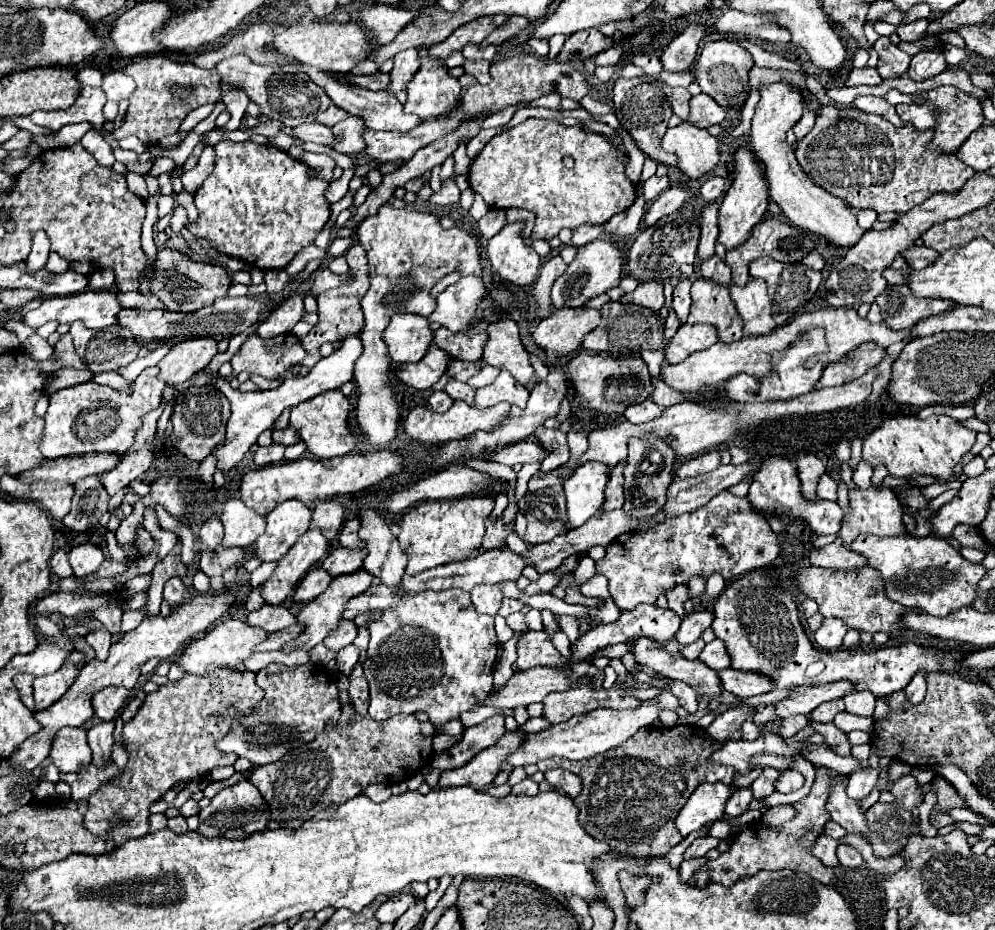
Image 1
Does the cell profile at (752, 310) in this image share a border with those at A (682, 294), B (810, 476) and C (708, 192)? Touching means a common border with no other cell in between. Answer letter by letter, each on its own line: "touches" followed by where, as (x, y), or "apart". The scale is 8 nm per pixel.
A: apart
B: apart
C: apart

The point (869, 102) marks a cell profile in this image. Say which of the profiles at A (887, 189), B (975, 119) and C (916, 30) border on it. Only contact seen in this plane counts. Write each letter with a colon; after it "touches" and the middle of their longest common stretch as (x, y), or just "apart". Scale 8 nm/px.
A: touches (879, 115)
B: touches (898, 115)
C: apart

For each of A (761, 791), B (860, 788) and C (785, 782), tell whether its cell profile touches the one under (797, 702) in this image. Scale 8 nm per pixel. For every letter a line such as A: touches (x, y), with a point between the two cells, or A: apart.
A: apart
B: apart
C: apart

